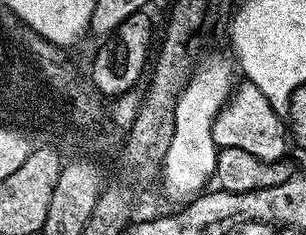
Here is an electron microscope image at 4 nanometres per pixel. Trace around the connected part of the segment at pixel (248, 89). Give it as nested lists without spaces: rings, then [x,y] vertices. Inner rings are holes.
[[[241,82],[228,96],[227,103],[218,113],[218,117],[212,126],[212,139],[217,148],[229,147],[230,149],[242,149],[253,154],[264,163],[272,163],[285,158],[284,150],[290,147],[290,139],[286,134],[285,120],[270,105],[266,97],[262,97],[262,89],[258,89],[253,83]]]

